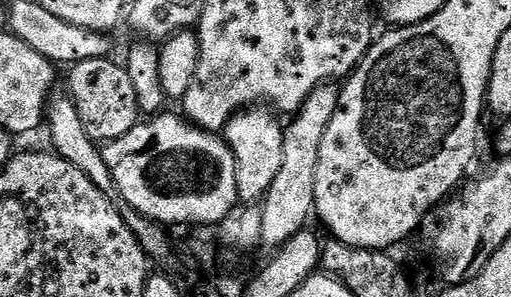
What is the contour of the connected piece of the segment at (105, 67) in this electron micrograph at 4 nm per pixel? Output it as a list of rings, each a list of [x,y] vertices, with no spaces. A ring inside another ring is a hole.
[[[109,56],[94,59],[84,59],[78,64],[71,64],[69,96],[74,102],[76,111],[80,115],[80,123],[84,123],[84,131],[88,131],[90,138],[96,143],[109,143],[128,135],[140,123],[140,110],[136,99],[136,87],[132,87],[132,79],[128,75],[125,64],[112,61]]]

